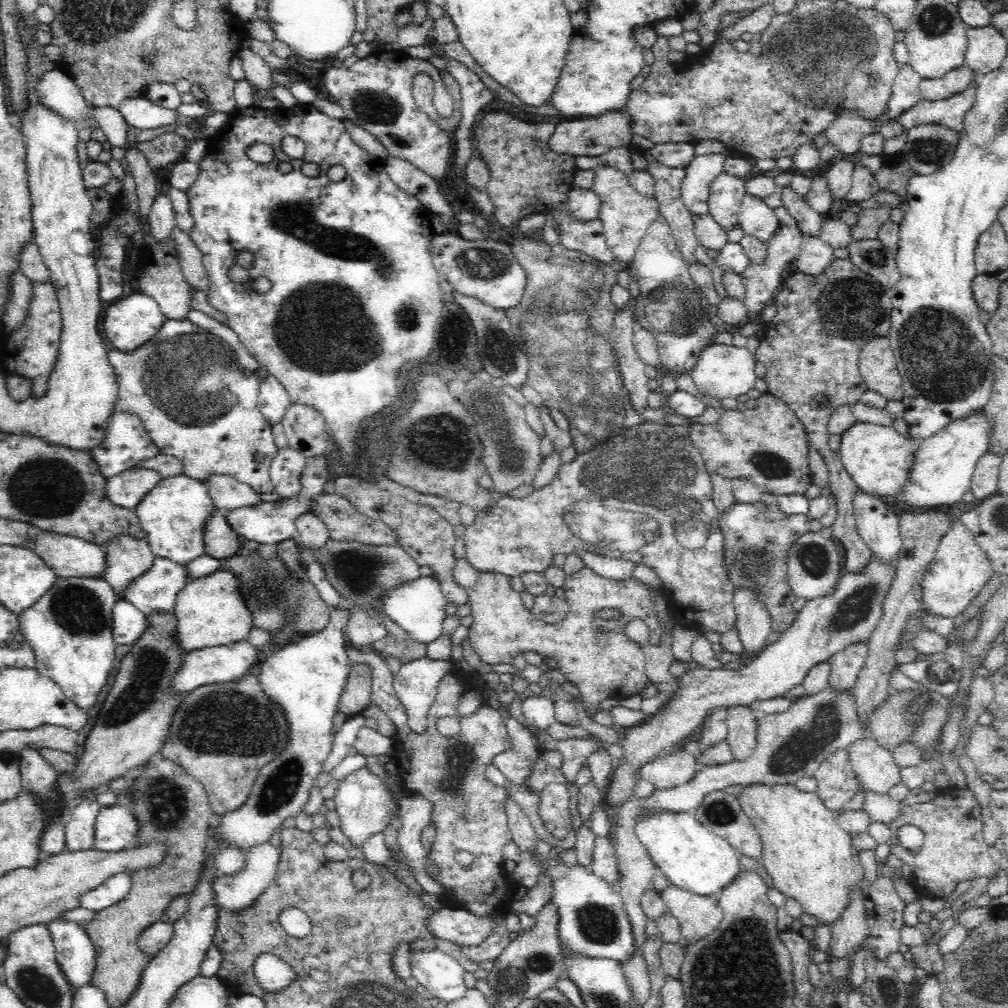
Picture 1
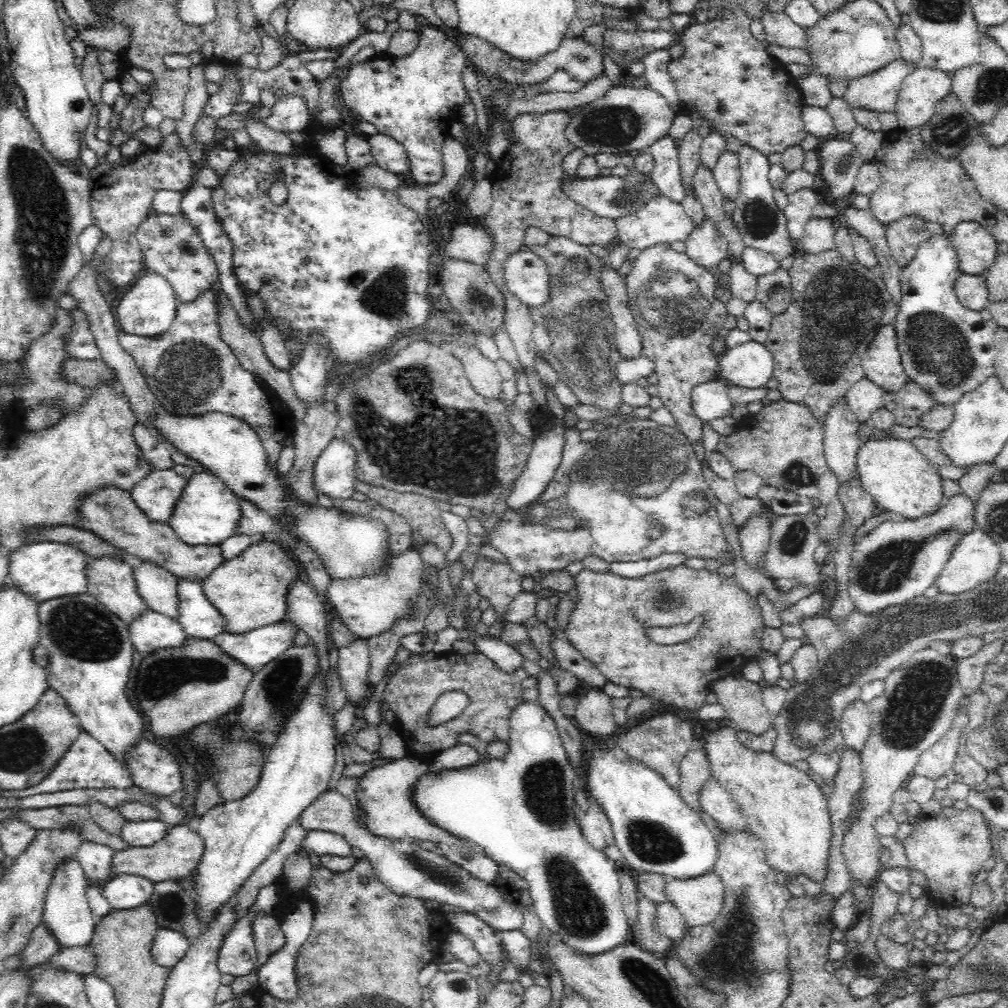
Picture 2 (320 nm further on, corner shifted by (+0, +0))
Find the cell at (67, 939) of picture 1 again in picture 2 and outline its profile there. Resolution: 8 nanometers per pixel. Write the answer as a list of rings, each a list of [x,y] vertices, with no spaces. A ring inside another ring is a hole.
[[[74,855],[58,861],[53,866],[50,884],[46,888],[44,910],[41,923],[52,938],[56,940],[59,951],[67,949],[84,949],[92,943],[92,936],[96,929],[97,920],[94,919],[92,910],[87,902],[87,883],[84,869]]]

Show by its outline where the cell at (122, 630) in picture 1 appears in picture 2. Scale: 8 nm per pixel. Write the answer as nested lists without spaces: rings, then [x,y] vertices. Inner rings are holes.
[[[151,608],[127,624],[129,639],[133,648],[142,655],[152,651],[180,646],[188,636],[176,619],[154,612]]]

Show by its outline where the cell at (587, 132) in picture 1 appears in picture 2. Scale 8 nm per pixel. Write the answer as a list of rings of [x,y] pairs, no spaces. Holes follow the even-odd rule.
[[[614,84],[604,96],[583,105],[571,114],[565,138],[585,154],[626,155],[630,150],[647,151],[659,138],[668,135],[673,118],[678,116],[663,96],[650,87],[630,88]]]

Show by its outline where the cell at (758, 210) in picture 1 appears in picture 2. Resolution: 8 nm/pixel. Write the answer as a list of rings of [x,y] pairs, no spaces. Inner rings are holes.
[[[740,146],[737,150],[740,173],[740,194],[734,201],[735,212],[733,220],[742,235],[746,247],[752,247],[768,254],[776,260],[781,261],[794,255],[792,237],[787,229],[786,216],[774,201],[774,188],[771,188],[767,174],[771,163],[768,157],[749,146]]]

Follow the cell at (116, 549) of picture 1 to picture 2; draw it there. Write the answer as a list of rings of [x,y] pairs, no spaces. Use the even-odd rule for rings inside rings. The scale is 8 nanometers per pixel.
[[[137,560],[133,561],[133,577],[138,596],[147,608],[177,617],[177,579],[169,570],[154,562]]]

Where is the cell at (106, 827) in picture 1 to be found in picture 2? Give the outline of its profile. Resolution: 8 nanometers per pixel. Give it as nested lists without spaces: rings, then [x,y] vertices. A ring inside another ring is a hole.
[[[160,819],[126,821],[120,828],[119,837],[128,847],[147,847],[160,840],[169,828]]]

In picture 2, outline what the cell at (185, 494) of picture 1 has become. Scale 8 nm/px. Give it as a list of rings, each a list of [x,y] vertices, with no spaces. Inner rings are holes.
[[[208,472],[195,473],[190,480],[186,480],[165,523],[183,544],[219,546],[224,540],[234,535],[233,530],[237,525],[240,512],[236,499],[236,494],[228,489],[220,478]]]

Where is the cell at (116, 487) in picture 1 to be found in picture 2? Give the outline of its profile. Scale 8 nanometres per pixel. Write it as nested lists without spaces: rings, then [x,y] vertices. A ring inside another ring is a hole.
[[[173,469],[152,471],[129,490],[132,500],[150,520],[165,523],[186,480]]]

